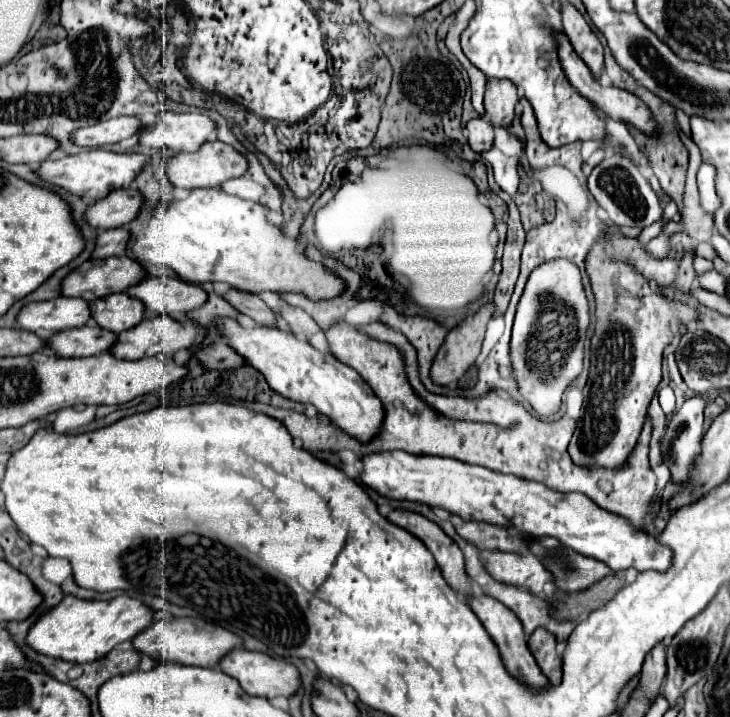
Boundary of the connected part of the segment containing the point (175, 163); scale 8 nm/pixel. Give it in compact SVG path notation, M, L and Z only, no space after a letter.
M210 140L204 142L196 152L178 152L176 156L172 156L170 160L162 160L158 164L154 164L154 176L160 178L168 178L172 186L176 188L212 188L218 186L230 178L238 178L246 172L246 158L242 154L238 154L232 146L218 142L218 140Z

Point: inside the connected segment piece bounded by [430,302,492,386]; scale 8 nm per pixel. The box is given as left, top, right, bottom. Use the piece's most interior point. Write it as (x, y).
(462, 345)

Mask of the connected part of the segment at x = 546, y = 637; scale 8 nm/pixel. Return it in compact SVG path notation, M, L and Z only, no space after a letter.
M538 628L528 638L528 646L530 646L540 670L544 672L544 676L552 684L560 684L560 680L562 680L562 656L558 654L556 638L552 634L548 634L548 630Z

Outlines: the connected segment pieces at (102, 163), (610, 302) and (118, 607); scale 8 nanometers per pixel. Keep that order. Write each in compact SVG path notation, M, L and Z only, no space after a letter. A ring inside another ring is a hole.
M82 150L74 156L44 160L34 172L44 182L64 188L66 192L80 196L86 204L92 204L92 202L108 196L112 190L128 188L144 164L146 164L146 158L142 154L114 154L114 152L106 152L106 150Z
M596 244L592 252L588 254L586 260L588 276L592 282L592 290L596 296L596 328L592 336L592 346L590 346L590 378L584 388L584 406L582 406L582 416L578 420L576 432L570 440L568 452L574 464L594 468L616 468L624 464L624 460L630 456L632 448L636 446L636 440L640 436L648 404L660 384L662 378L662 350L666 344L672 340L670 332L670 318L678 316L682 322L696 320L696 310L680 304L680 302L670 302L664 298L660 292L652 290L650 284L636 274L630 266L612 262L606 254L606 244Z
M66 594L56 608L44 612L28 630L26 644L38 654L60 658L66 662L94 662L104 658L118 642L134 638L152 624L152 610L130 596L116 596L108 602L80 600Z

